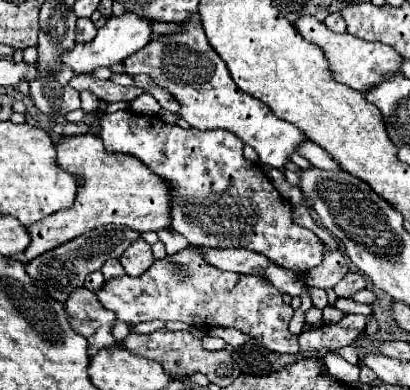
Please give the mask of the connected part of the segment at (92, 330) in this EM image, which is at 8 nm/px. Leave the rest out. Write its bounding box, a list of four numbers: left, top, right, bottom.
[65,288,117,356]

